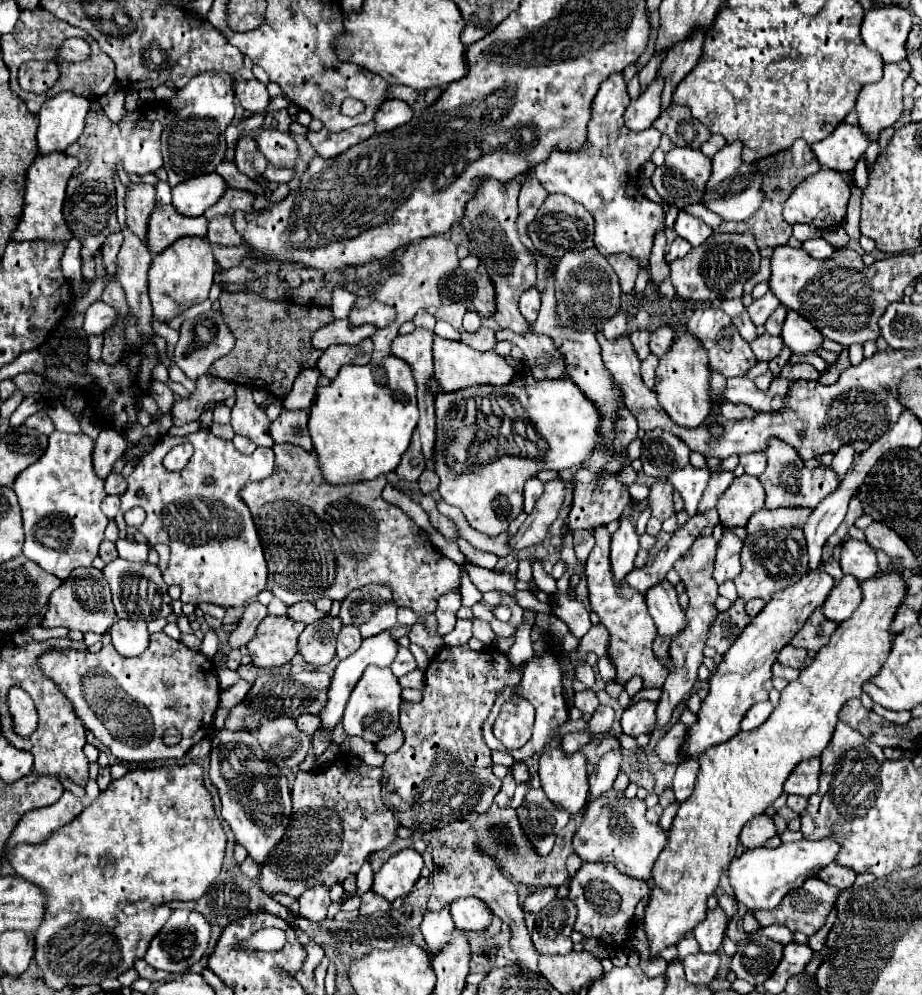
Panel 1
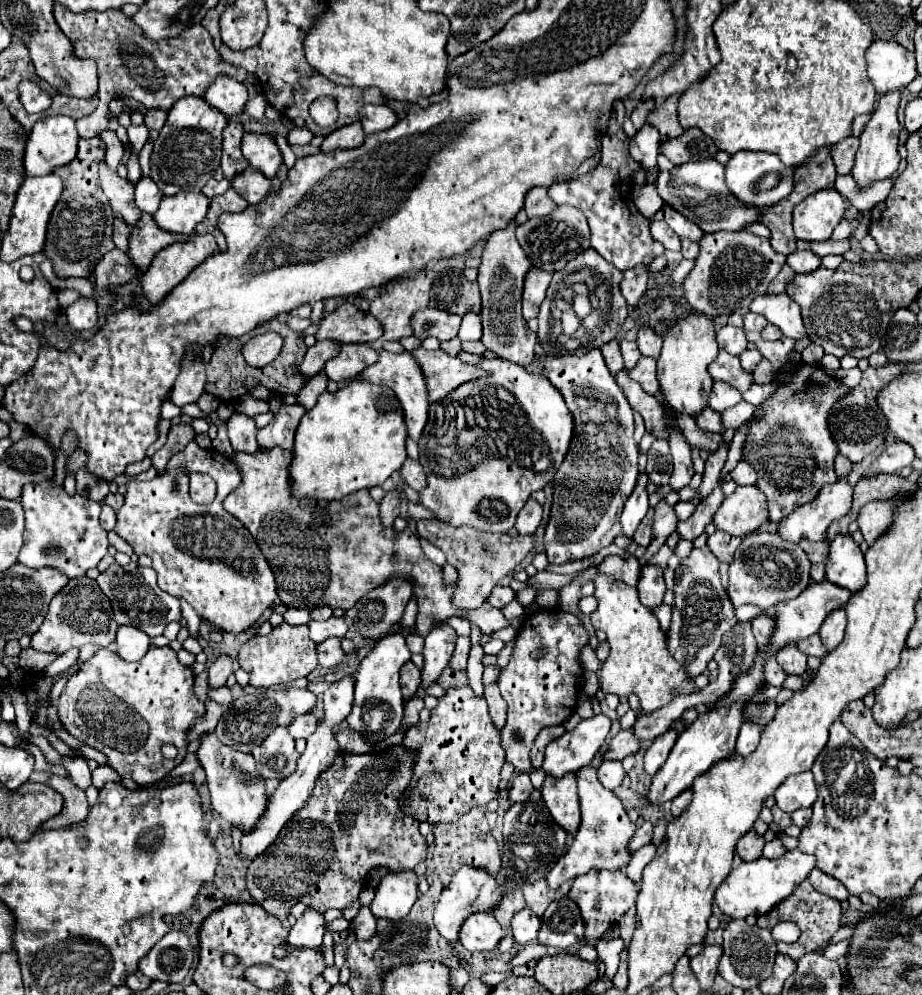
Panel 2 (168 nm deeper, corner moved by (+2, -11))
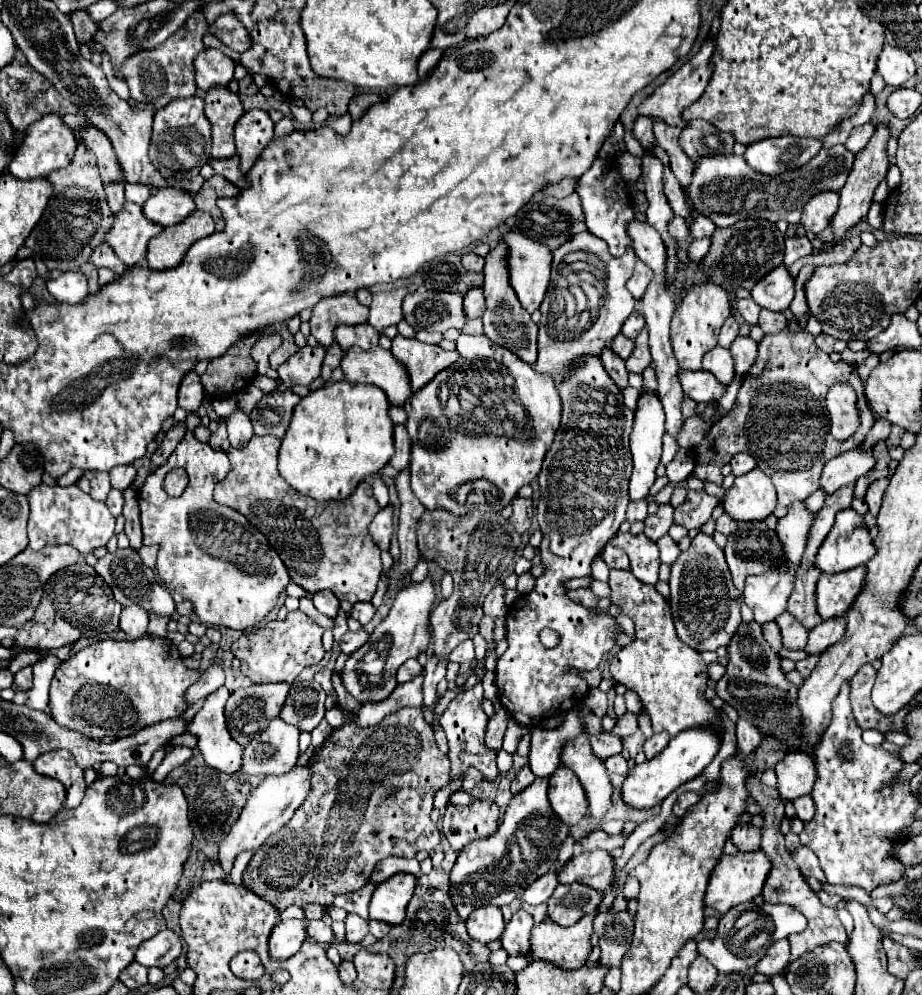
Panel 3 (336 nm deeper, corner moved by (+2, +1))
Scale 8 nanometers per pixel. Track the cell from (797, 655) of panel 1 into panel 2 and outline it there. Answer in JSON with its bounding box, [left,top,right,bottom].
[776,645,806,675]

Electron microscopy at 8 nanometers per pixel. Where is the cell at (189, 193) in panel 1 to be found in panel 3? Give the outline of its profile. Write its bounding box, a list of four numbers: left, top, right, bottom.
[142,187,196,227]

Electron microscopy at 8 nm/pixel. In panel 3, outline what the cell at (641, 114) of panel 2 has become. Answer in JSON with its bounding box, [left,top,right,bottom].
[634,115,656,147]

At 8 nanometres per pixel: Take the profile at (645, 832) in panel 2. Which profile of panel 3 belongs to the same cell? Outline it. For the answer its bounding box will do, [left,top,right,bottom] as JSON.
[580,829,626,851]

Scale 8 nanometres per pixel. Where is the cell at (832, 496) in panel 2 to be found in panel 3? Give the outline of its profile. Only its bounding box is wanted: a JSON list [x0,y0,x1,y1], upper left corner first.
[820,449,874,497]

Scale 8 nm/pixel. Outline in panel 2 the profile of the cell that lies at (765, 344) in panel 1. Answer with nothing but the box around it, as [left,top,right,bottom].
[740,349,762,373]

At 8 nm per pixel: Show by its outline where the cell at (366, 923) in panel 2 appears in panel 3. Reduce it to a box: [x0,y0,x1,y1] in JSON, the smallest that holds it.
[346,913,368,943]

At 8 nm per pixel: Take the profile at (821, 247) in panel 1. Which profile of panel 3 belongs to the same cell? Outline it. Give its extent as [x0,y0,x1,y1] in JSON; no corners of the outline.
[784,237,812,267]

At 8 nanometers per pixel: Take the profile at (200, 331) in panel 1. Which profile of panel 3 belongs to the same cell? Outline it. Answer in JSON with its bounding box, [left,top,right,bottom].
[178,371,204,413]

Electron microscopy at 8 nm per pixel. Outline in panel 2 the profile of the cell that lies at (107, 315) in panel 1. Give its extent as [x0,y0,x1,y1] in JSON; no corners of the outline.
[64,297,98,333]

